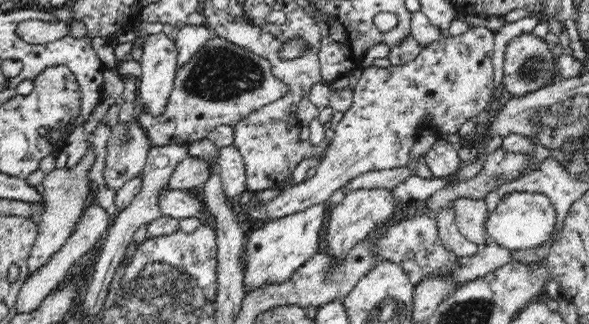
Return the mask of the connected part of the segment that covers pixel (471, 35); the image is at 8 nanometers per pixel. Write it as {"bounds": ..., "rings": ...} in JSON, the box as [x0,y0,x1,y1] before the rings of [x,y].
{"bounds":[229,27,496,222],"rings":[[[471,27],[460,35],[442,35],[439,39],[428,44],[418,55],[401,66],[377,68],[371,66],[362,68],[363,74],[353,93],[351,106],[343,113],[341,120],[333,126],[334,136],[320,160],[313,177],[305,179],[301,184],[289,187],[267,203],[256,200],[247,205],[239,205],[239,196],[229,198],[242,220],[255,222],[275,221],[302,212],[311,205],[328,203],[329,197],[335,190],[354,179],[356,176],[392,168],[407,167],[410,164],[410,150],[414,145],[416,134],[425,128],[424,122],[431,119],[426,128],[435,133],[457,133],[461,125],[471,117],[477,116],[487,106],[493,94],[494,69],[491,62],[493,40],[496,33],[487,27]]]}

